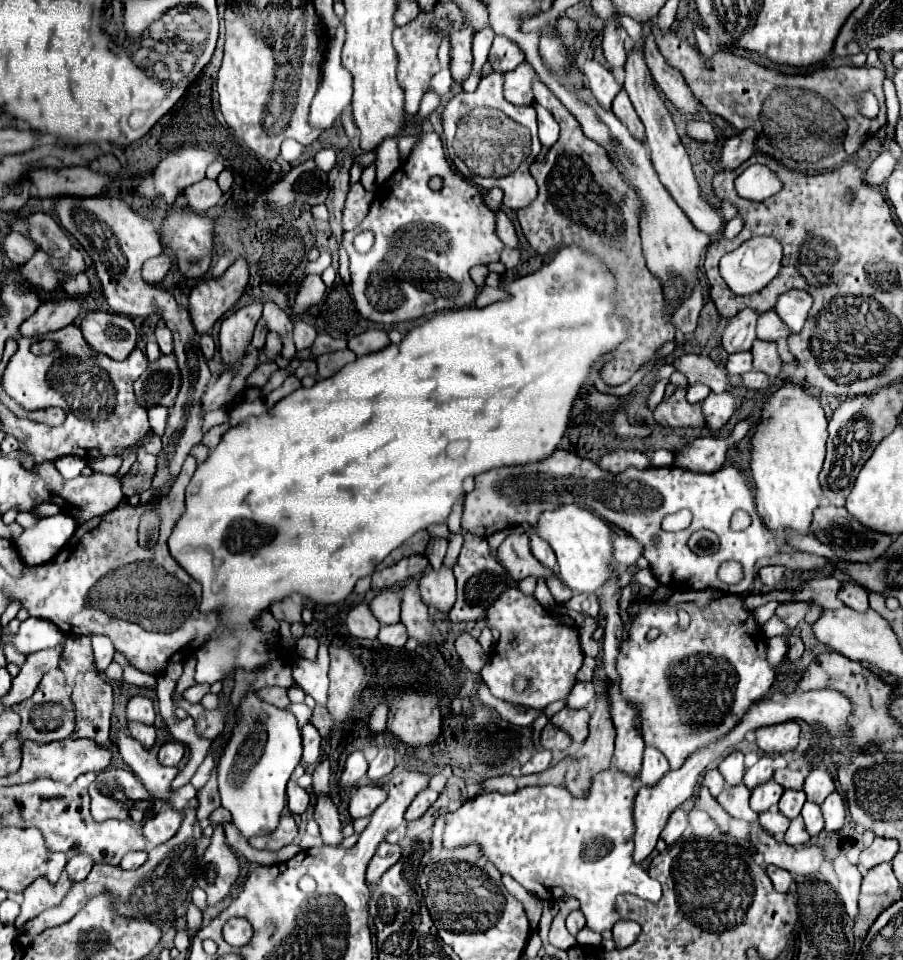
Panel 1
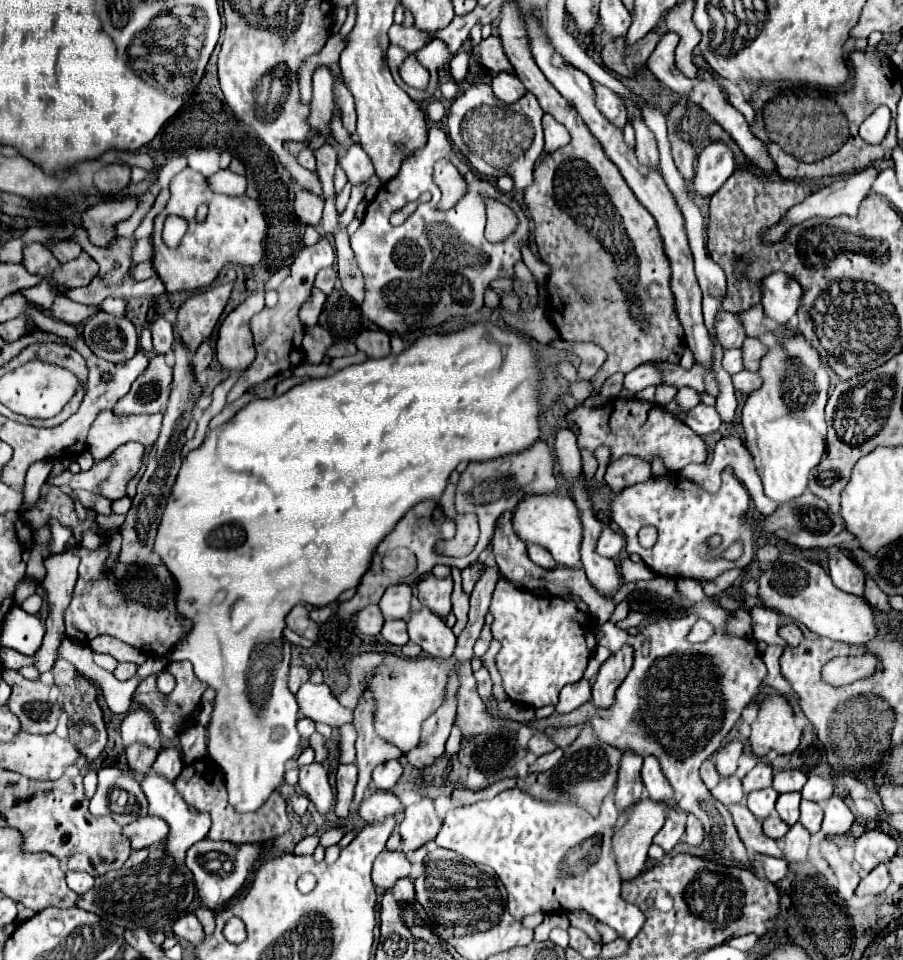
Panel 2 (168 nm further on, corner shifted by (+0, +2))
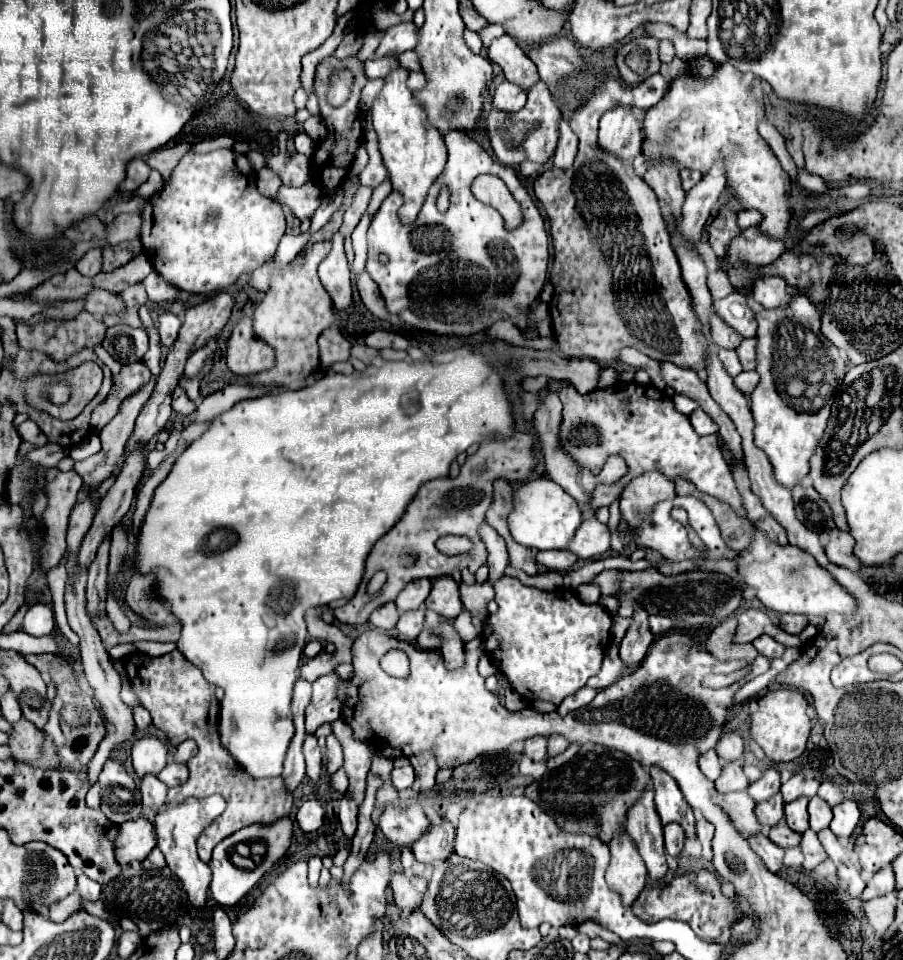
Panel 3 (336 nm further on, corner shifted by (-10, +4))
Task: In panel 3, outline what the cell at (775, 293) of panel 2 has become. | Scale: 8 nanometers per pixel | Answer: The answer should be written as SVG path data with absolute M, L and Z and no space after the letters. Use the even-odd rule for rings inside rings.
M762 274L760 278L754 280L752 284L752 296L758 304L762 304L764 308L780 308L786 304L788 300L788 290L786 290L786 282L780 276L768 276Z

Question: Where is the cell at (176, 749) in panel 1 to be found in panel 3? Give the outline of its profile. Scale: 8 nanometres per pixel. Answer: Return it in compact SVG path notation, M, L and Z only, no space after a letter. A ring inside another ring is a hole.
M170 760L170 762L166 764L166 768L158 774L158 778L160 778L160 782L164 782L168 788L180 786L180 784L184 784L184 782L188 780L188 768L186 768L186 764L178 764L178 762Z

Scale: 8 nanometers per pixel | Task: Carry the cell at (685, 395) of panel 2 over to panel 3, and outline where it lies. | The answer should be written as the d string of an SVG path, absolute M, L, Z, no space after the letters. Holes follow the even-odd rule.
M676 394L672 400L674 400L674 404L676 404L676 410L678 410L680 414L684 414L684 416L688 416L690 412L694 412L694 410L698 408L698 404L696 404L694 400L690 400L688 396L682 396L682 394Z

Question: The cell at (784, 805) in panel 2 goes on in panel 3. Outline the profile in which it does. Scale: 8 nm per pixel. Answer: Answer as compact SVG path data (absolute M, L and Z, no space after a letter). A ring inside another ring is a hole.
M798 798L798 800L786 804L786 822L798 834L808 830L808 812L806 812L806 806L808 806L808 798Z

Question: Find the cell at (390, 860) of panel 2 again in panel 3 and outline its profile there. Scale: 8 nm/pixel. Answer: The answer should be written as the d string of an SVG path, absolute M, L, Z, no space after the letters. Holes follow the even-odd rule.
M400 872L400 874L392 874L390 888L394 892L394 902L400 908L400 912L412 914L422 904L428 884L420 876L410 876L410 874Z

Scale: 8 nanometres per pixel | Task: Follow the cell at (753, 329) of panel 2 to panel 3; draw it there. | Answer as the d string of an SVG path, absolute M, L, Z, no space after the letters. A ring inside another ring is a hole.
M734 292L722 300L714 302L714 312L728 324L732 326L738 334L744 338L756 336L756 320L754 312L746 304L746 298L740 292Z

